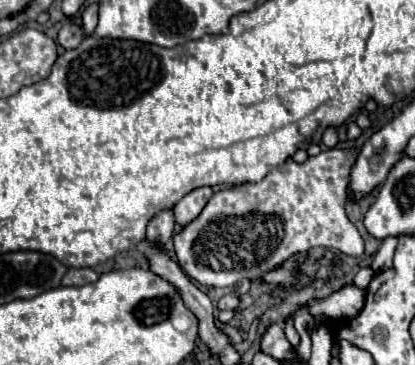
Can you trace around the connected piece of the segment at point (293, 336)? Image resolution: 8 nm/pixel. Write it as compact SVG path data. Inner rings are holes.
M292 314L287 318L287 320L283 326L283 329L284 329L287 339L289 340L291 345L293 347L297 347L298 344L300 343L300 336L297 333L297 331L295 330L293 322L294 322L294 320L293 320L293 314Z

